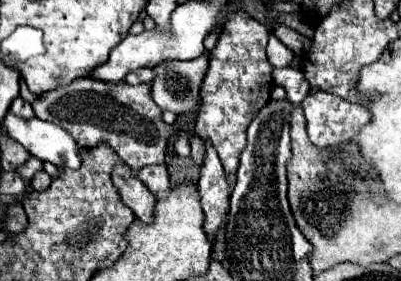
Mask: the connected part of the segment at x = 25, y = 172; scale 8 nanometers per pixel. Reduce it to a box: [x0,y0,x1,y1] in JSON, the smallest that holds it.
[17,157,43,183]

